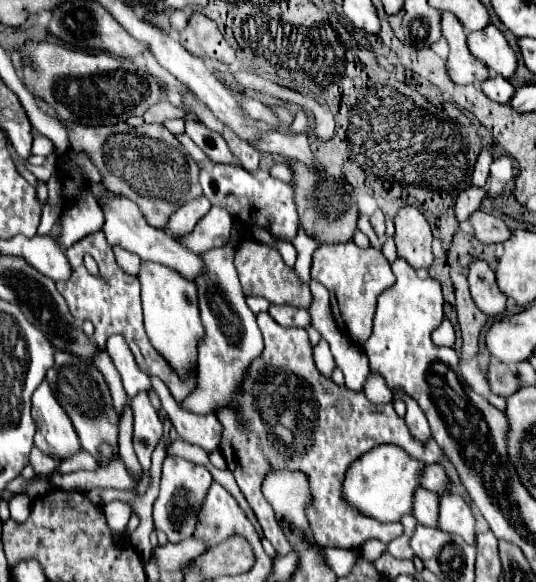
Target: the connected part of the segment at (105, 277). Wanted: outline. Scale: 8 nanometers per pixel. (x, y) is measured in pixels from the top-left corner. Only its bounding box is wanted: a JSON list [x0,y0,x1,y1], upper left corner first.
[56,231,198,401]

